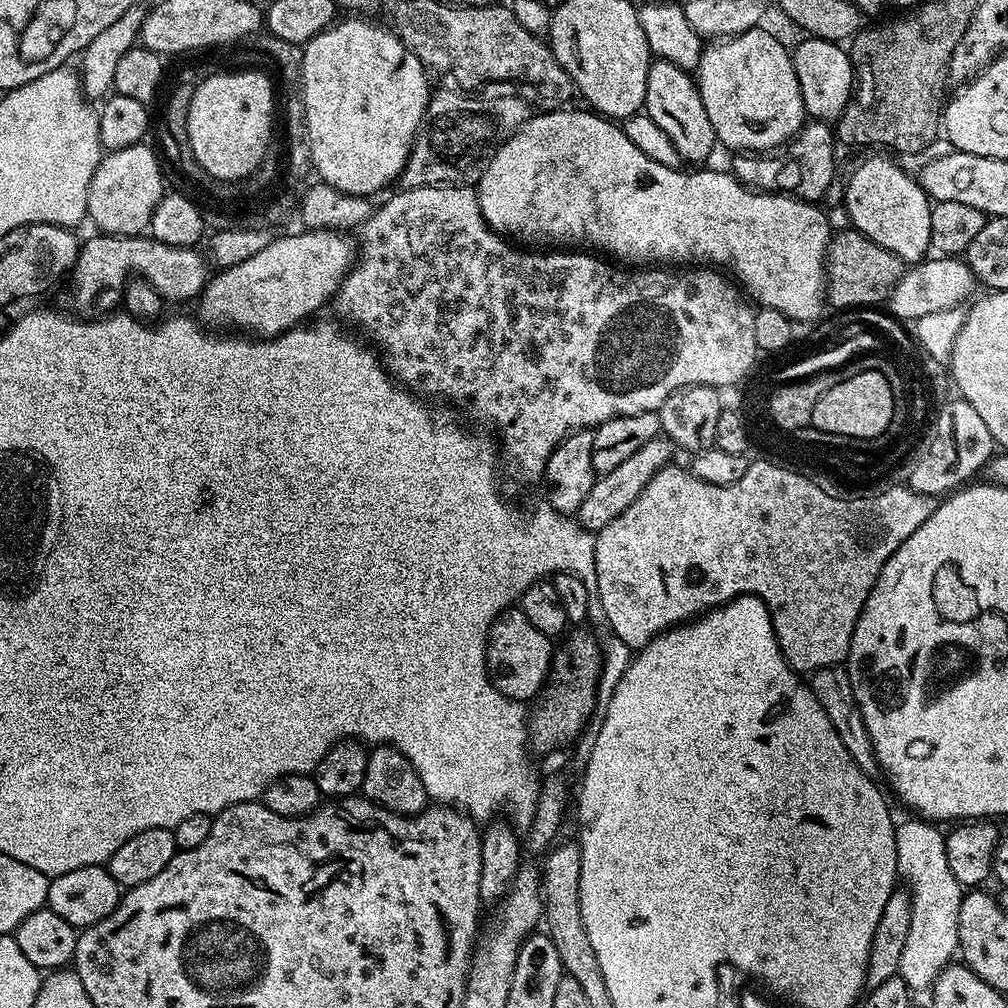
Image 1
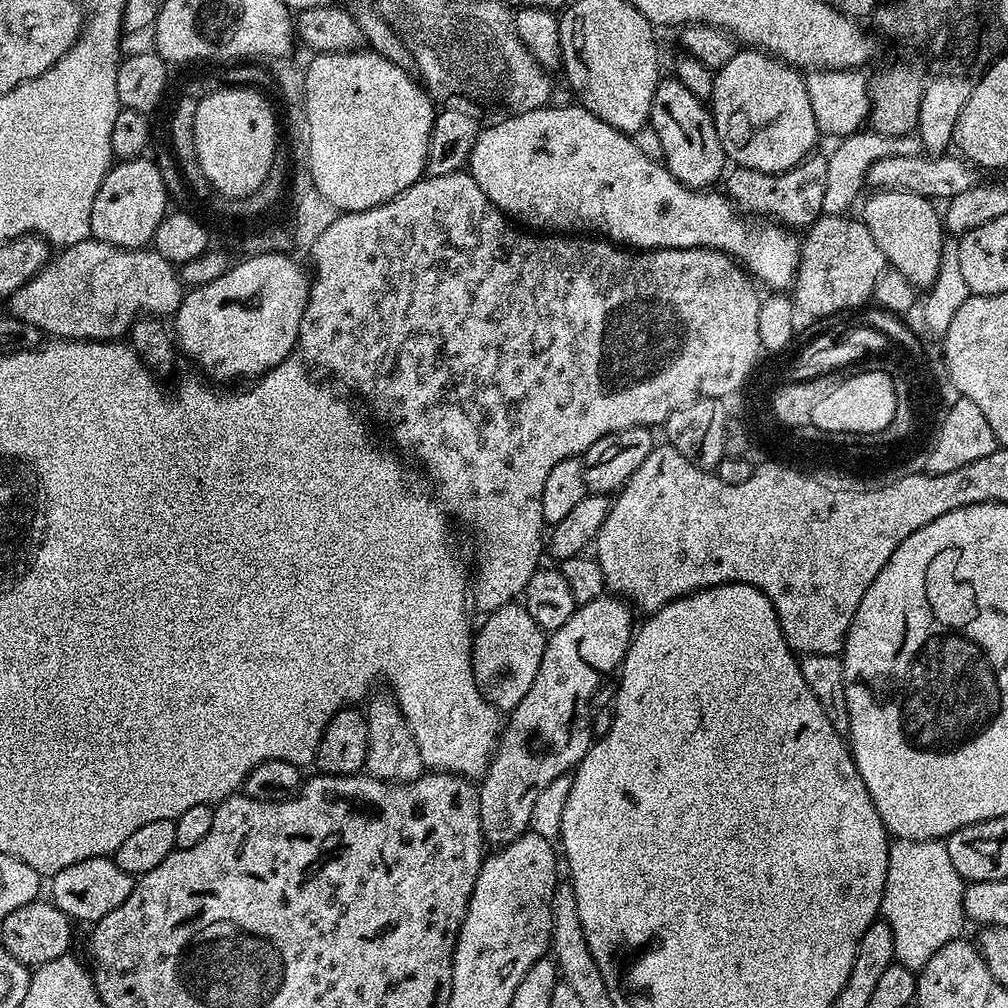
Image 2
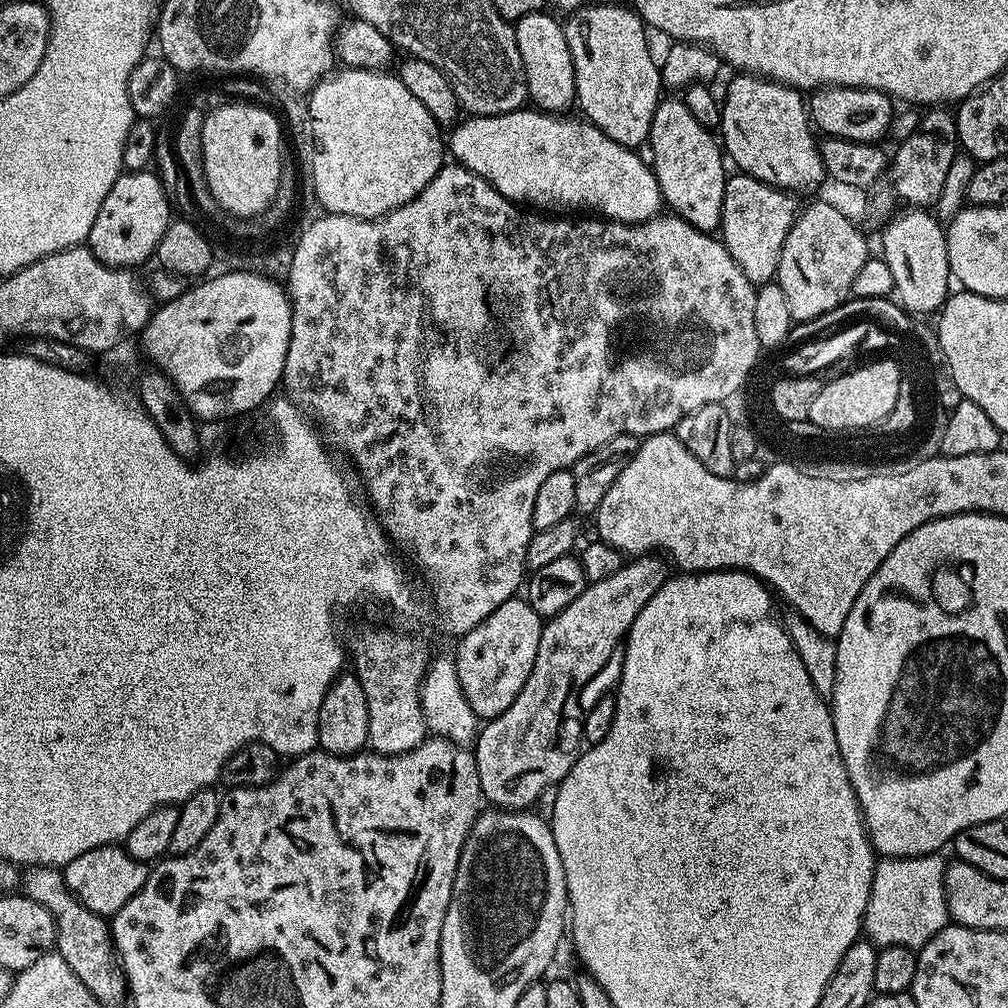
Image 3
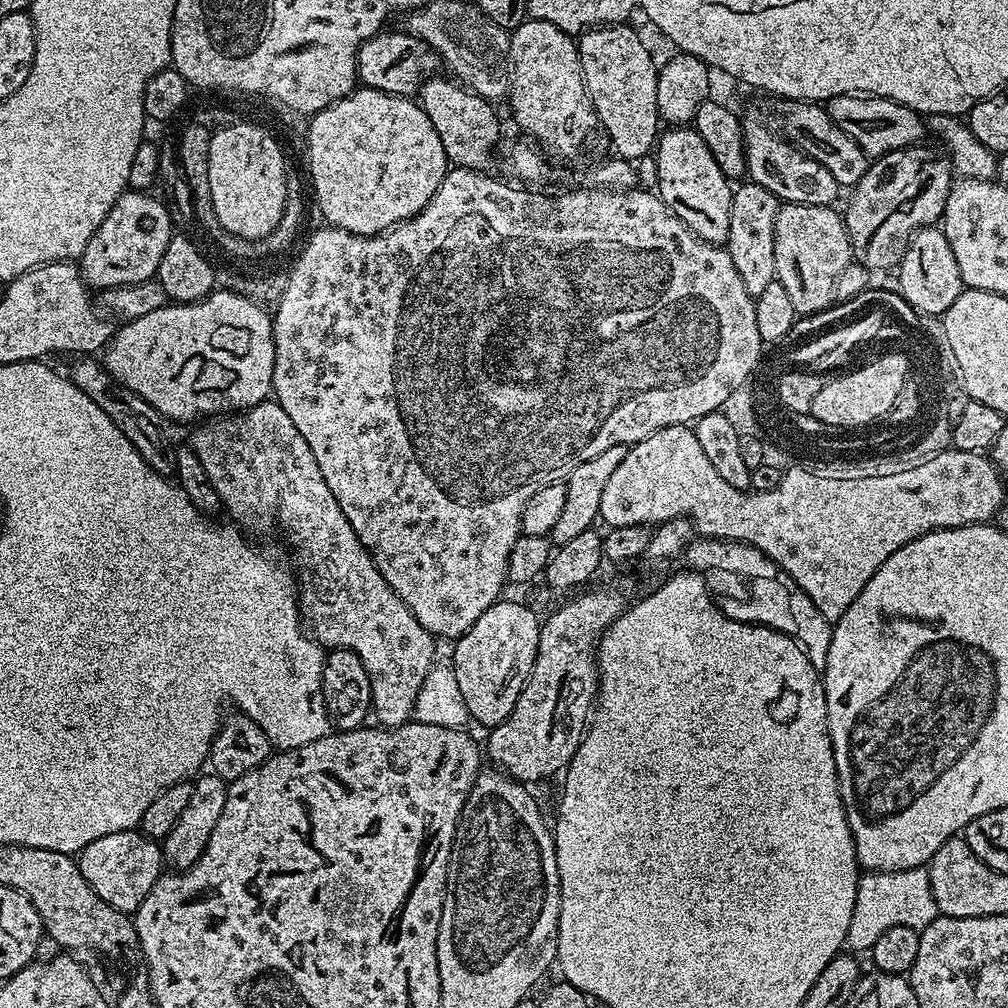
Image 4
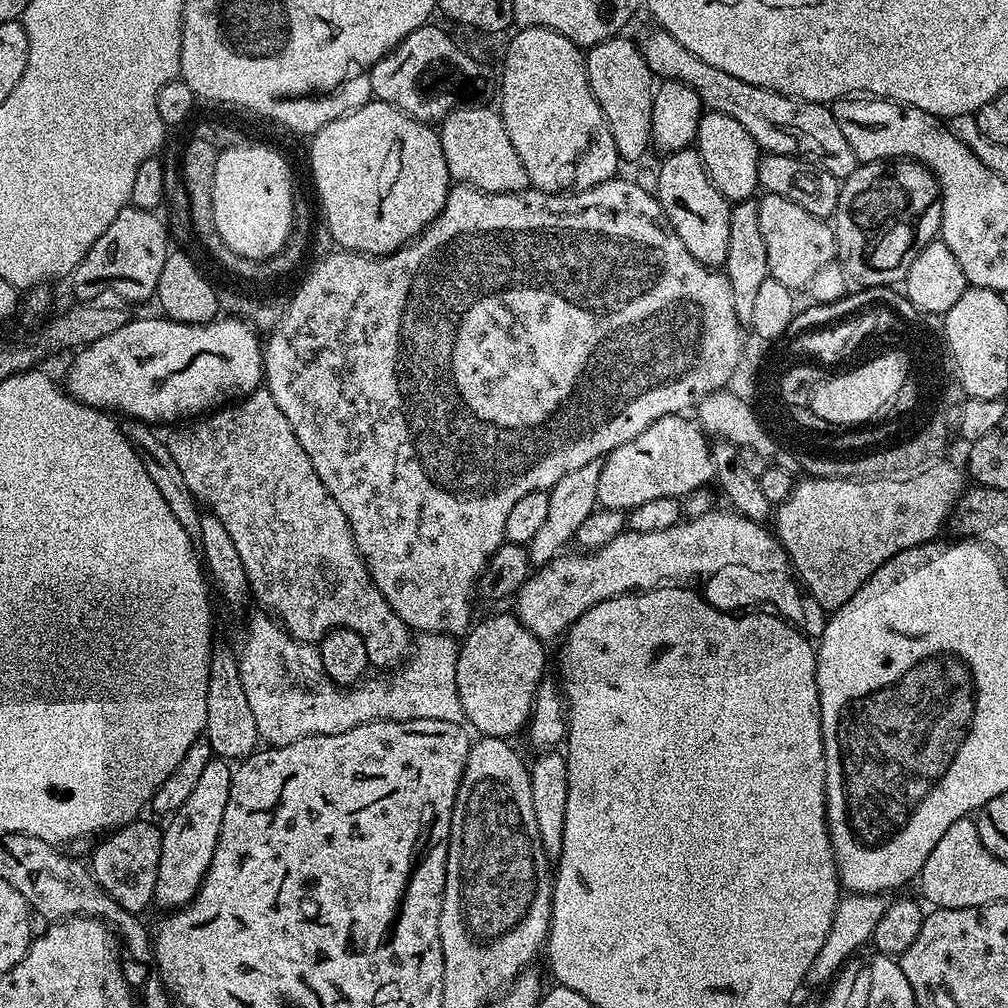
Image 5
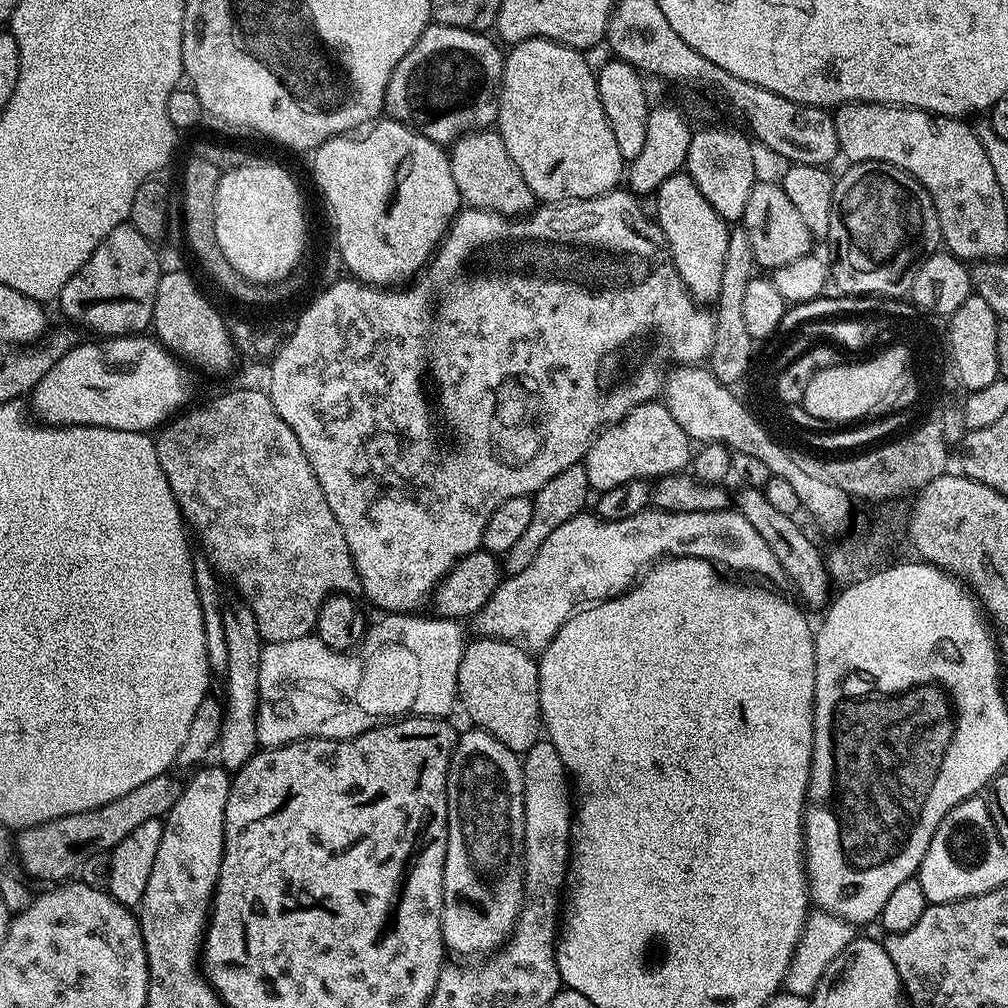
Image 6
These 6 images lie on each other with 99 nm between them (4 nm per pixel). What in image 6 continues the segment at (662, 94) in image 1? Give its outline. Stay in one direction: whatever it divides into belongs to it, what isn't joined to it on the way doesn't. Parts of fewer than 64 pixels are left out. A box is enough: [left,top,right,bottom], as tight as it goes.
[654,171,730,302]

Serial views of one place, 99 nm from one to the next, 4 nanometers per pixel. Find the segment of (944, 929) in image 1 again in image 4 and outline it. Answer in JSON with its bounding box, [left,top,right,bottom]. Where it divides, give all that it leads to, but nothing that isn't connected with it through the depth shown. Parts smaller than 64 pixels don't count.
[844,867,937,953]

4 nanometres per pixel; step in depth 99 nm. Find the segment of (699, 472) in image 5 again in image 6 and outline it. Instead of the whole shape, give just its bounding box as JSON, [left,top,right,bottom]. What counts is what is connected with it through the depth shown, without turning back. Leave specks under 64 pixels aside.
[582,402,694,494]

